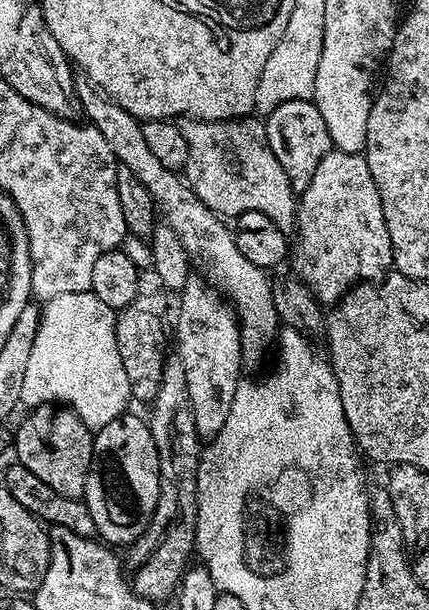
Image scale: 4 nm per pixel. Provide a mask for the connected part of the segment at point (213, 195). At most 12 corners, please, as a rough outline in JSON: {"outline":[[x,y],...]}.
{"outline":[[186,117],[184,179],[230,221],[295,234],[298,199],[261,118]]}

